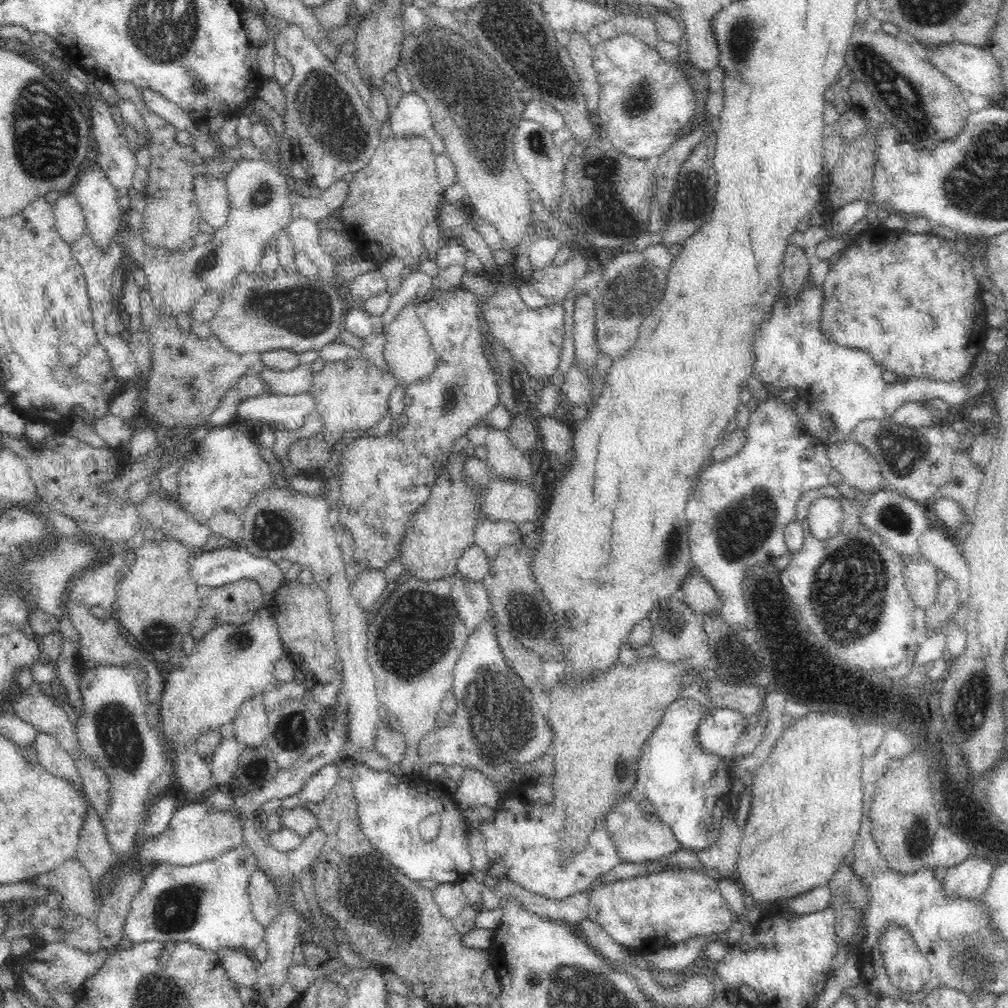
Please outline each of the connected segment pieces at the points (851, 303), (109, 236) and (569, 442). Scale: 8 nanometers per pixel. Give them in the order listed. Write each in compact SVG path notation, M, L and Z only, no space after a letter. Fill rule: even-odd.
M875 225L851 238L848 249L840 255L833 265L830 265L823 284L824 302L822 305L821 328L824 335L843 348L867 352L875 363L884 371L896 372L901 379L930 379L938 382L952 382L962 378L970 368L974 357L985 348L983 342L986 336L987 310L982 301L982 287L978 283L969 256L963 256L956 251L955 242L929 233L903 233L892 230L885 225Z
M90 166L82 176L78 178L74 186L74 194L82 210L84 210L86 230L90 233L94 243L100 251L105 251L112 243L116 243L116 231L123 228L123 208L118 204L119 194L117 188L110 183L110 179L100 166Z
M538 415L536 420L542 449L556 454L556 460L570 468L575 458L573 452L573 425L556 421L548 415Z

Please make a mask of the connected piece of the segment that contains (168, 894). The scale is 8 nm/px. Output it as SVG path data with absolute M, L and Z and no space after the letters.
M248 846L230 849L214 860L206 860L192 866L157 863L156 868L150 870L150 874L144 875L142 888L132 900L123 929L125 937L134 945L150 942L188 942L214 953L221 949L234 949L246 951L253 956L253 951L265 939L266 930L254 917L248 897L248 884L252 872L256 872L256 869L257 860Z

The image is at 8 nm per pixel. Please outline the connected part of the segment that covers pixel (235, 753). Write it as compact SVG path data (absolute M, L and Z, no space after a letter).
M236 737L222 739L218 748L208 758L208 765L212 771L212 780L216 786L228 784L237 769L240 747Z

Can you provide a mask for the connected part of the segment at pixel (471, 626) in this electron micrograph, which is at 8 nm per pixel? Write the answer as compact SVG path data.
M454 574L450 592L458 616L471 635L489 612L486 588L483 582L462 579L462 575Z

